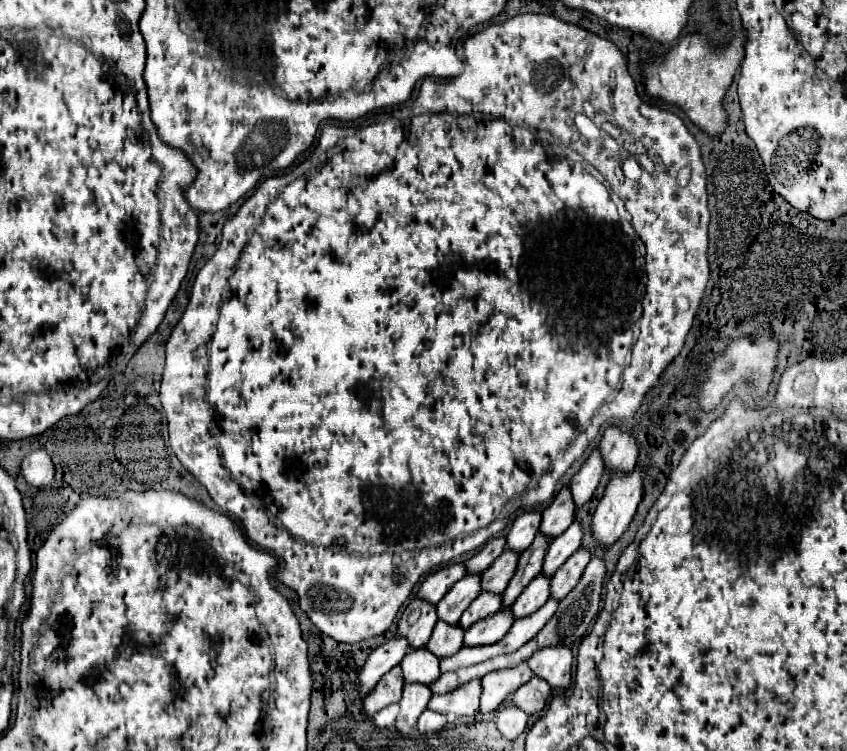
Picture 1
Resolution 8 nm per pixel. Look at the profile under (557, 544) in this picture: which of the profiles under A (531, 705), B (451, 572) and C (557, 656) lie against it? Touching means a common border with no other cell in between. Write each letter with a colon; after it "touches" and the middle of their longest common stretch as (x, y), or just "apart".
A: apart
B: apart
C: apart

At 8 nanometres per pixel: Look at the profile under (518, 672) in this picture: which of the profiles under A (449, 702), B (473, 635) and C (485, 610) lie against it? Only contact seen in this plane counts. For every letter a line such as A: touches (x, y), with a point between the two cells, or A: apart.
A: touches (480, 690)
B: apart
C: apart

